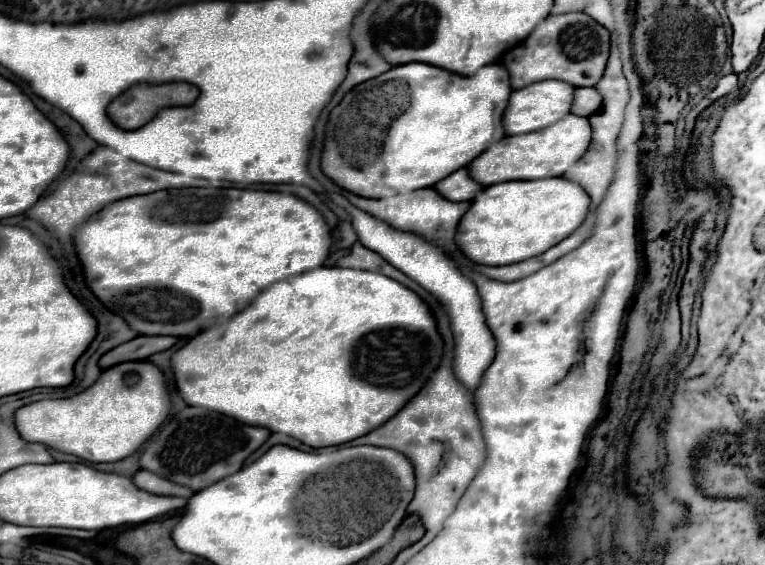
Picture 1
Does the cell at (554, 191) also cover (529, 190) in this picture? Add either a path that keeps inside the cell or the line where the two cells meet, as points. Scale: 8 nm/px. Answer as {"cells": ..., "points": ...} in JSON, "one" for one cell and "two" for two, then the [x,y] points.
{"cells":"one","points":[[534,186]]}

